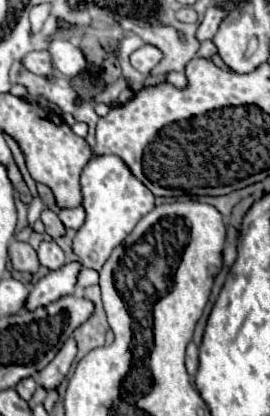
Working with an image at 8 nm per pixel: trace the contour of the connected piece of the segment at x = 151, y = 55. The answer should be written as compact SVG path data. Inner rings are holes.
M143 44L141 48L137 48L129 56L129 62L141 74L149 74L149 70L153 70L157 66L157 62L161 62L161 50L157 50L155 46L145 46Z

